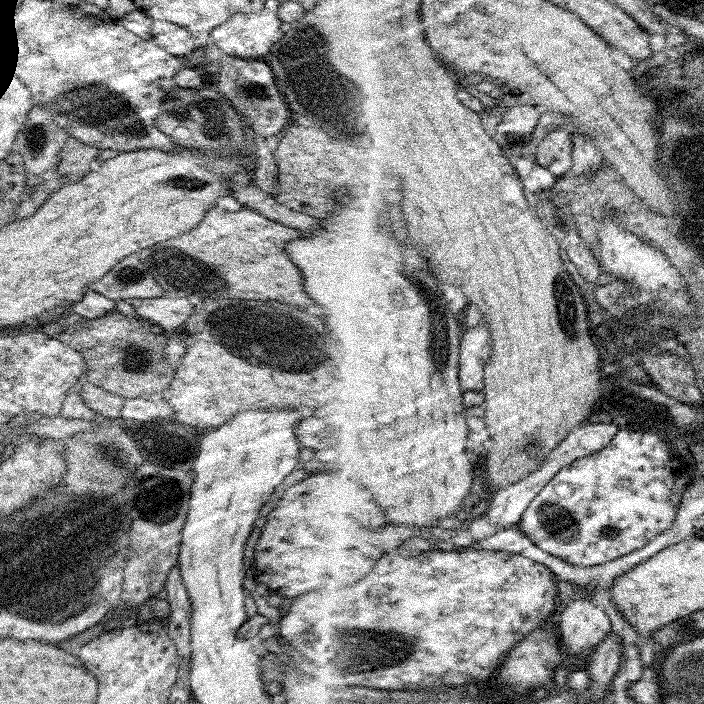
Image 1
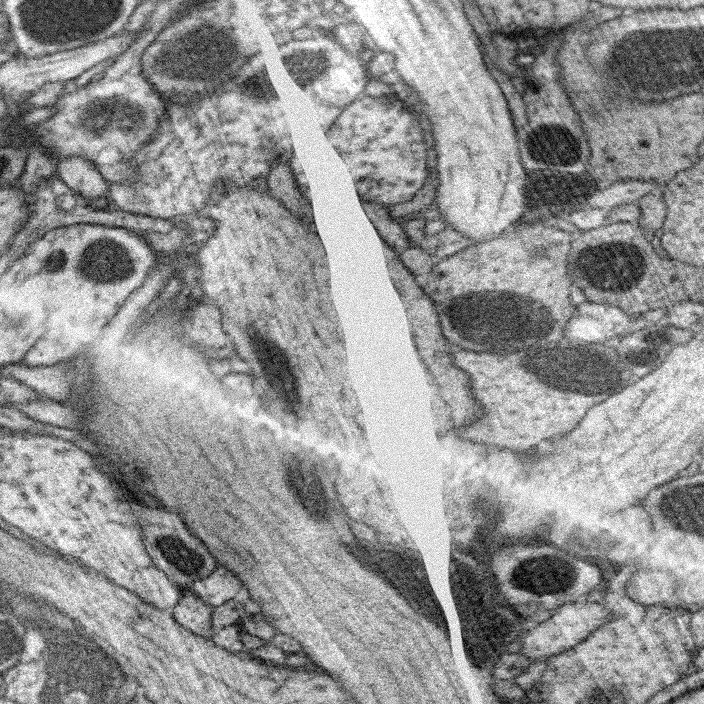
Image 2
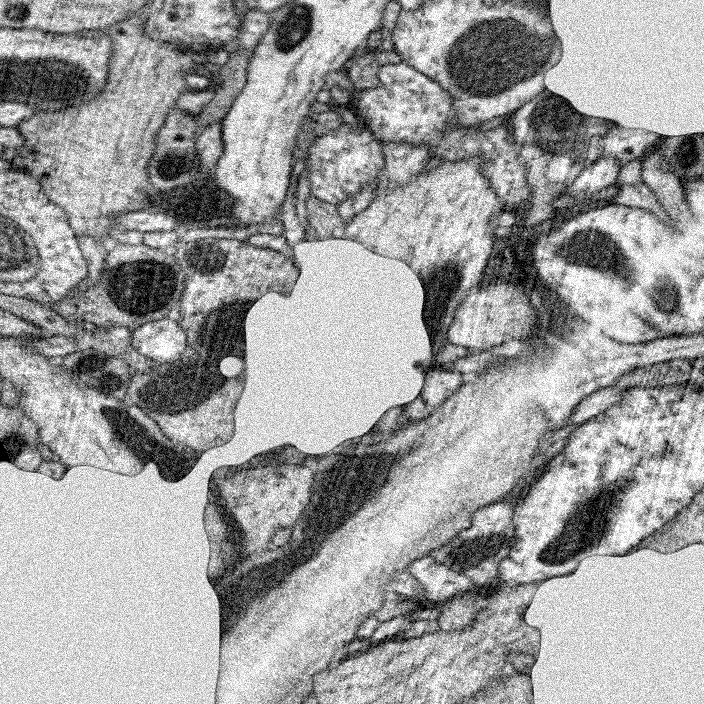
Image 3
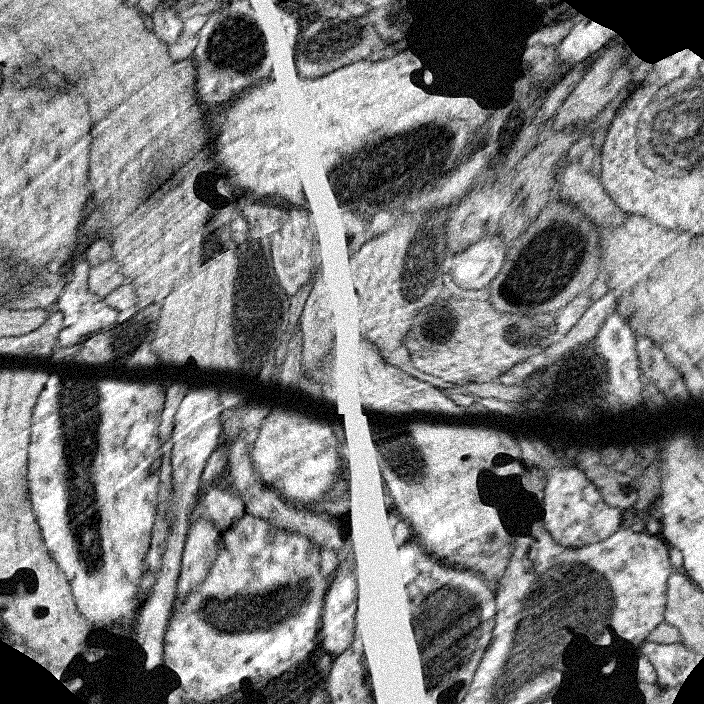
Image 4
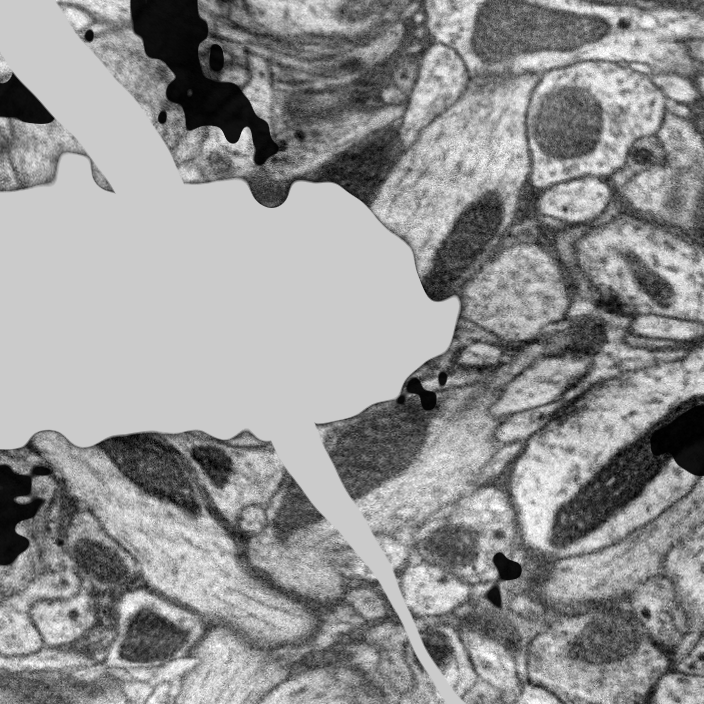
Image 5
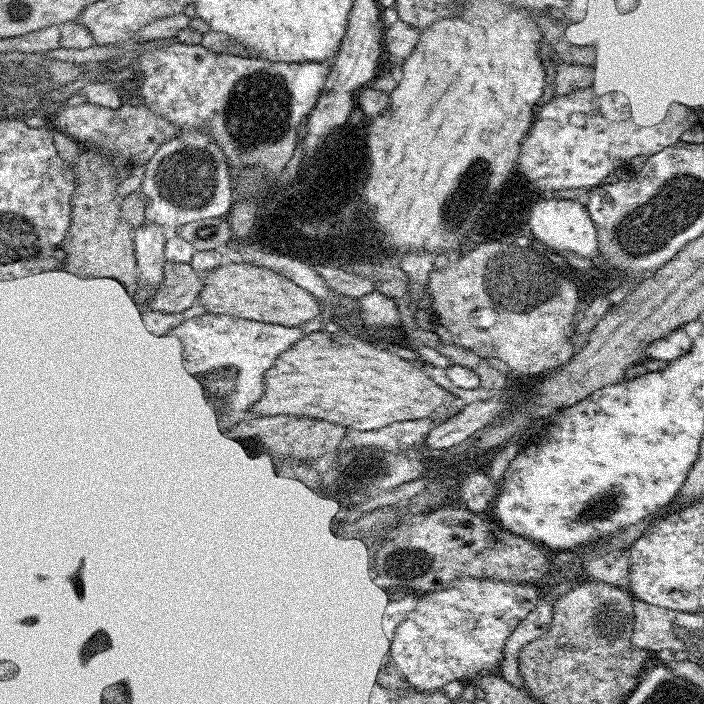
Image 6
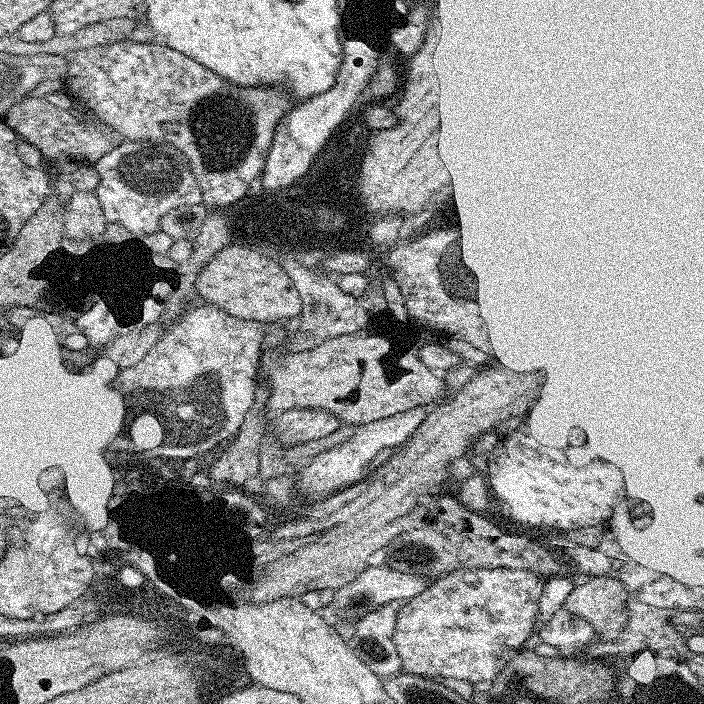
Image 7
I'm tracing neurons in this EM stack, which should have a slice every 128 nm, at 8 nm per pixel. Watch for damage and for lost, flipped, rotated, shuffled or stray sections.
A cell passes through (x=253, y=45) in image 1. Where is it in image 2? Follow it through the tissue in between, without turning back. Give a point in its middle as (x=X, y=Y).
(x=570, y=622)

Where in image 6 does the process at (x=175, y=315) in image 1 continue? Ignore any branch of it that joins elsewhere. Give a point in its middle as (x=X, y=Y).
(x=151, y=326)

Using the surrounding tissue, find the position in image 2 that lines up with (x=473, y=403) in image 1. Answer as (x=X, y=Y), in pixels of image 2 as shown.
(x=225, y=358)

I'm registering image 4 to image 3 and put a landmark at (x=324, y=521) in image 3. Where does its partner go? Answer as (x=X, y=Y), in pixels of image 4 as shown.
(x=247, y=266)

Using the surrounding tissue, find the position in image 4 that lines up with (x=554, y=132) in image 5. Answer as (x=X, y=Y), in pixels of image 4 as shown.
(x=441, y=605)

